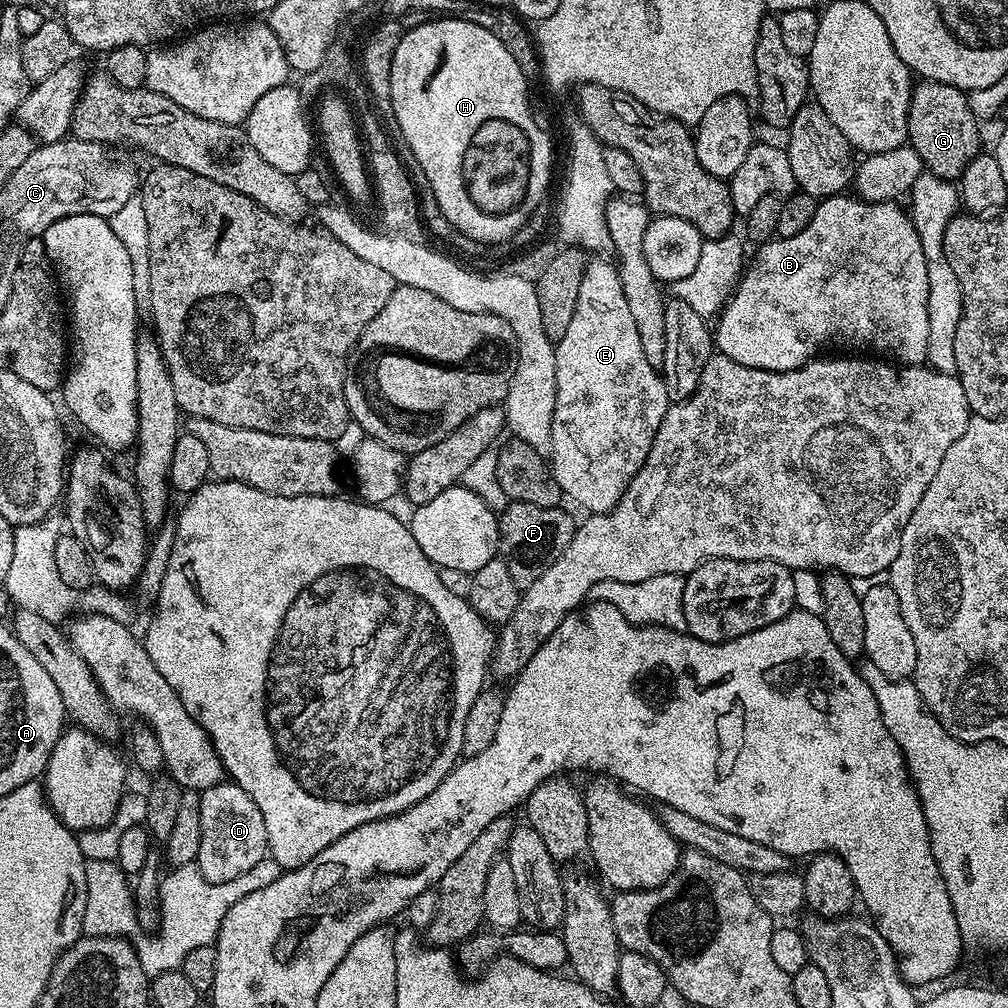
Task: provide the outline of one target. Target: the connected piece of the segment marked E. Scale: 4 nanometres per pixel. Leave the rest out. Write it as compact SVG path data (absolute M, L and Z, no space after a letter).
M595 258L589 259L582 286L578 289L578 307L574 310L574 318L562 334L560 340L555 341L556 345L556 369L558 370L558 386L554 398L554 426L552 427L552 451L550 453L550 467L552 477L558 482L561 493L568 496L576 504L581 504L588 514L608 512L622 498L626 486L638 474L646 454L650 454L650 446L654 442L654 434L658 434L658 426L662 426L662 418L669 406L668 386L664 382L663 375L650 362L646 362L646 353L642 351L642 342L638 338L638 326L634 326L634 318L630 315L630 306L626 303L626 294L622 292L622 278L620 269L615 263L603 264Z

